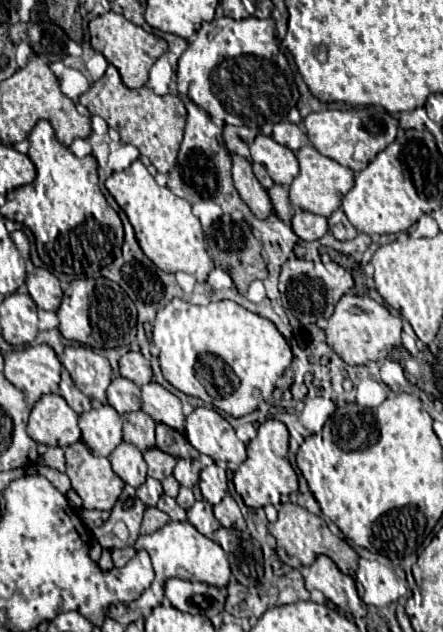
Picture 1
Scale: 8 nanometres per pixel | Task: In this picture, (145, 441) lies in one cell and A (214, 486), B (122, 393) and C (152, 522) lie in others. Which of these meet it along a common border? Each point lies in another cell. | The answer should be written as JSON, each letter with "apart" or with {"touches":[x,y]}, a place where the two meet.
{"A":"apart","B":{"touches":[130,411]},"C":"apart"}

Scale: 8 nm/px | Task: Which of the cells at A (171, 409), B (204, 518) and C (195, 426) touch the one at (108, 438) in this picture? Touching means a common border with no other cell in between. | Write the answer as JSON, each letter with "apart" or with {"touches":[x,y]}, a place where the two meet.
{"A":"apart","B":"apart","C":"apart"}

